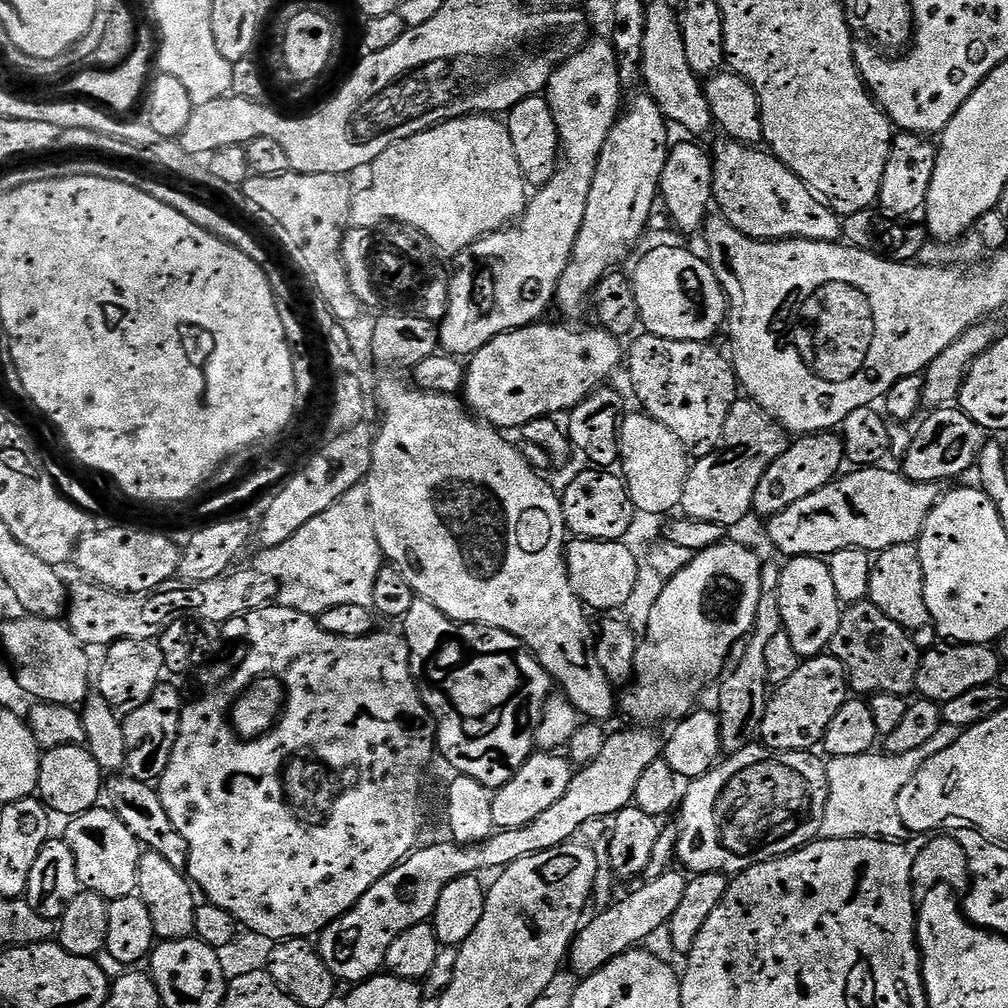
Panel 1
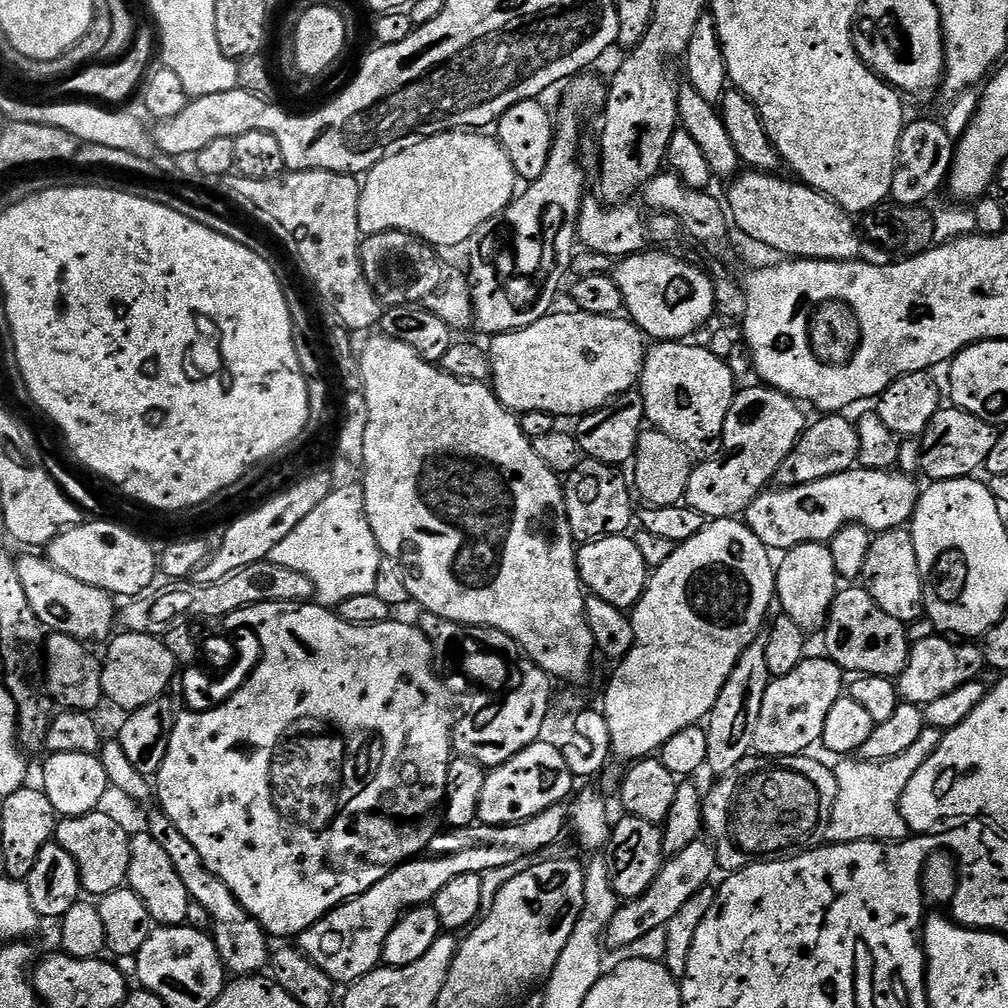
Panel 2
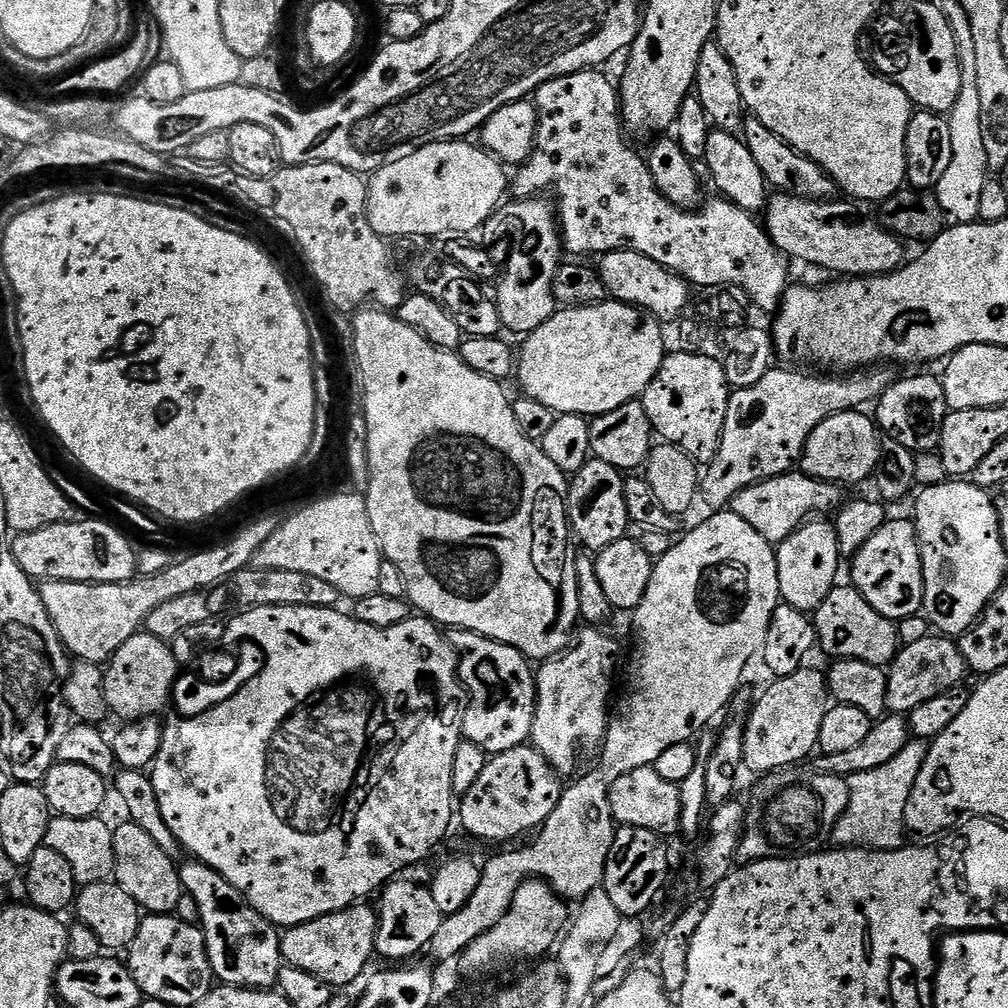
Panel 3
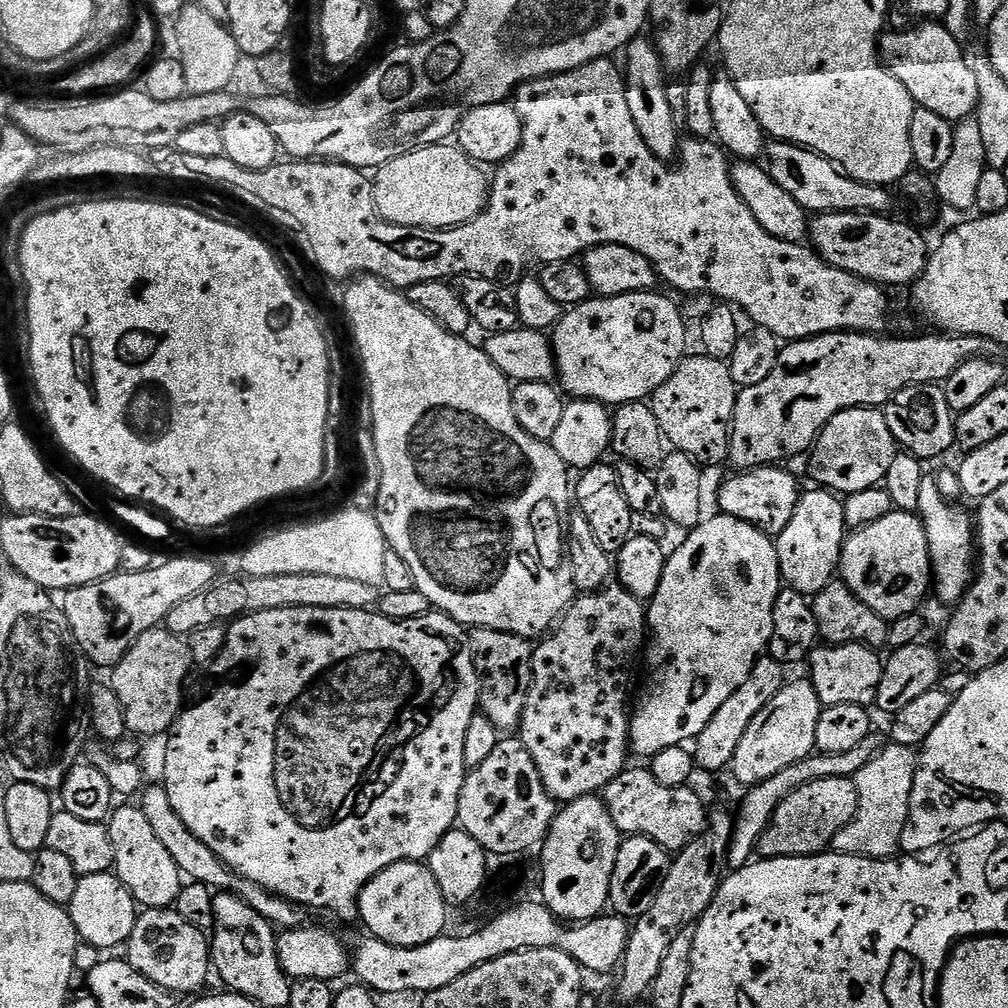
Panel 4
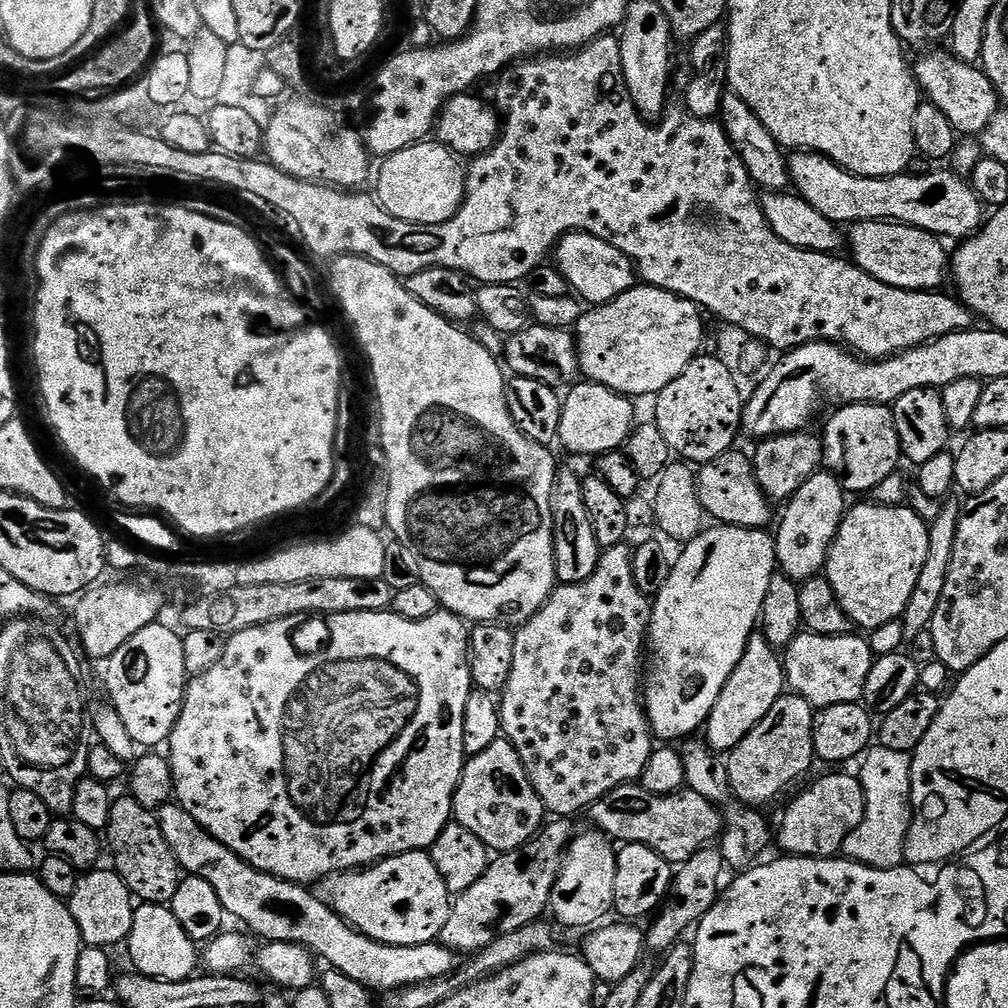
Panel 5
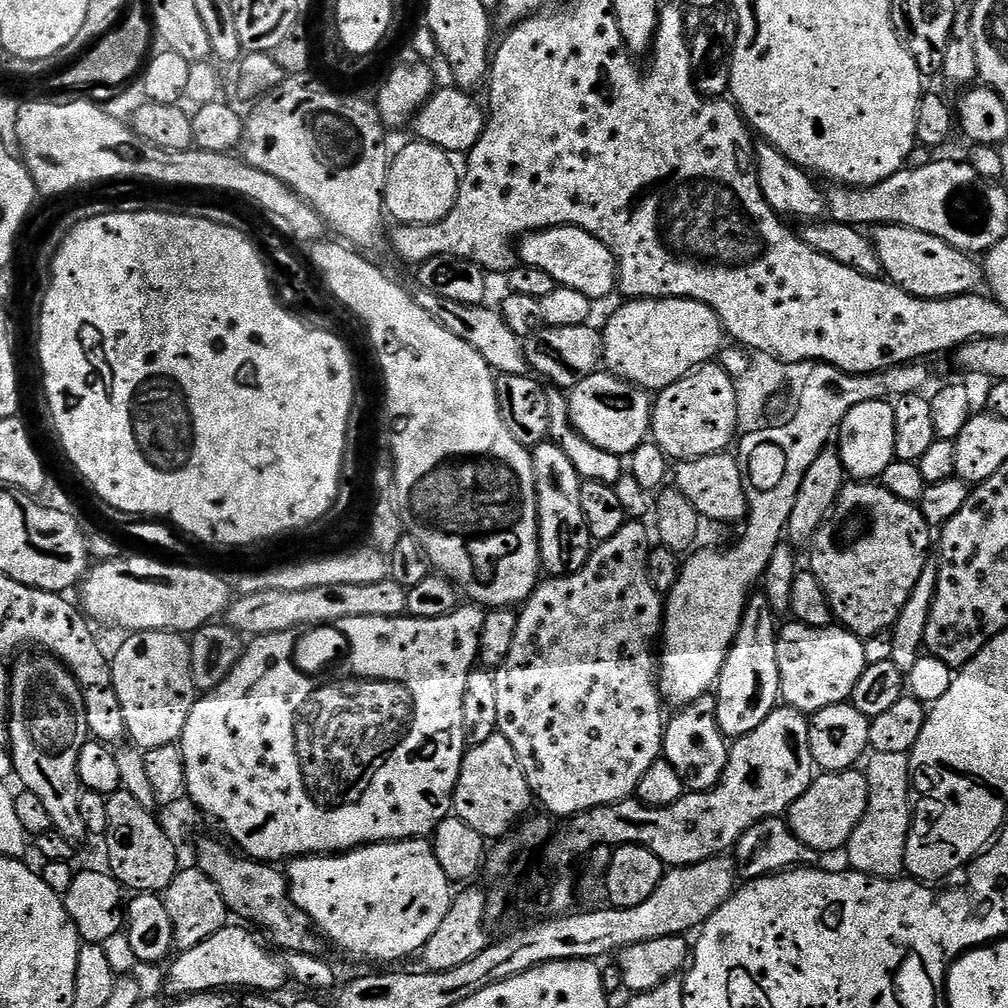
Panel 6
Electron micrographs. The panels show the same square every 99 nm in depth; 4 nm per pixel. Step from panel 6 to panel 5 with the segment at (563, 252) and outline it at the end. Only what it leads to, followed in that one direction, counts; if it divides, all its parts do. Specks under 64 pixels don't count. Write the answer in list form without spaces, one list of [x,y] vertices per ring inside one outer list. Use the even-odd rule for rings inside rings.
[[[569,232],[562,237],[554,249],[554,267],[566,278],[569,289],[588,306],[608,304],[638,284],[638,272],[629,256],[622,254],[618,246],[585,232]]]

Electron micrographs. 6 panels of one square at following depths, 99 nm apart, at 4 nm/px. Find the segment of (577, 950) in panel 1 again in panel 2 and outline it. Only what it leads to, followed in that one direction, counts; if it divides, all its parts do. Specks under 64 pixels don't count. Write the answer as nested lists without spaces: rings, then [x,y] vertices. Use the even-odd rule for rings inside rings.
[[[699,838],[690,842],[684,850],[676,856],[665,859],[658,878],[638,898],[621,903],[613,920],[609,922],[606,931],[606,940],[609,945],[624,948],[627,944],[636,944],[643,936],[651,932],[659,933],[668,923],[670,918],[688,902],[698,890],[709,887],[713,883],[712,875],[718,872],[716,854],[707,839]]]

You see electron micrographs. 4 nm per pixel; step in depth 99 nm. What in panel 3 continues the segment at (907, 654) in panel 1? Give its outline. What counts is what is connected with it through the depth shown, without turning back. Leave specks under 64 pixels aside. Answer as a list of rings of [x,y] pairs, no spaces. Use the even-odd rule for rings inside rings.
[[[837,586],[833,588],[826,598],[826,602],[822,602],[822,606],[817,608],[814,613],[819,651],[824,651],[826,655],[832,656],[831,658],[835,658],[836,660],[870,662],[870,666],[887,669],[891,665],[893,658],[896,657],[896,653],[902,647],[897,621],[878,614],[878,610],[874,610],[874,606],[870,606],[870,602],[866,602],[866,598],[862,598],[862,594],[857,592],[855,587],[847,587]]]

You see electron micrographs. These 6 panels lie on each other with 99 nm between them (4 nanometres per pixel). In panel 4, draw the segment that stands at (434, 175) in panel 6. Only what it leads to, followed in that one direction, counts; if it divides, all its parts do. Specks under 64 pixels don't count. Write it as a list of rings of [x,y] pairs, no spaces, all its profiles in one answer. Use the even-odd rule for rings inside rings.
[[[448,142],[431,144],[375,169],[372,193],[380,217],[386,222],[407,228],[457,228],[483,212],[488,203],[490,180],[484,172],[458,146]]]

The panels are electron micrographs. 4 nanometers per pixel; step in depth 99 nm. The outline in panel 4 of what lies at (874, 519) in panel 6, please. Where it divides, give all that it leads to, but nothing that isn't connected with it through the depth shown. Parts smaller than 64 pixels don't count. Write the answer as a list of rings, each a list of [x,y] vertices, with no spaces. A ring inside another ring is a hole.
[[[893,510],[890,514],[886,514],[886,518],[878,518],[878,522],[870,522],[870,526],[855,529],[844,541],[838,572],[845,586],[859,600],[866,602],[866,606],[870,606],[874,614],[878,614],[884,620],[891,622],[917,611],[921,607],[919,604],[923,602],[924,595],[927,592],[929,595],[930,585],[934,580],[924,521],[919,515]]]

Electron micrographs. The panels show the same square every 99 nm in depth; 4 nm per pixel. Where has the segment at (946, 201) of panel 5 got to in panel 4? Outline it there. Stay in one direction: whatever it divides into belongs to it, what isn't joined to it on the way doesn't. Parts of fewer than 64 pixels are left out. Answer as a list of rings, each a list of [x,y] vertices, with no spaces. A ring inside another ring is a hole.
[[[772,140],[766,148],[766,167],[770,178],[798,202],[804,211],[809,214],[819,214],[821,212],[874,212],[884,214],[889,211],[892,204],[892,196],[887,187],[878,184],[863,184],[854,178],[850,178],[845,172],[841,172],[831,160],[827,160],[822,154],[812,151],[811,148],[802,148],[798,144],[788,144],[784,140]]]

